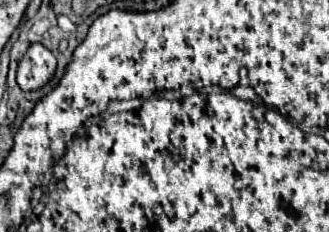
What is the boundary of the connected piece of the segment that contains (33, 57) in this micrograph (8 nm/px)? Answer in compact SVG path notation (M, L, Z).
M32 43L18 65L18 85L22 91L44 87L56 71L56 57L40 43Z

